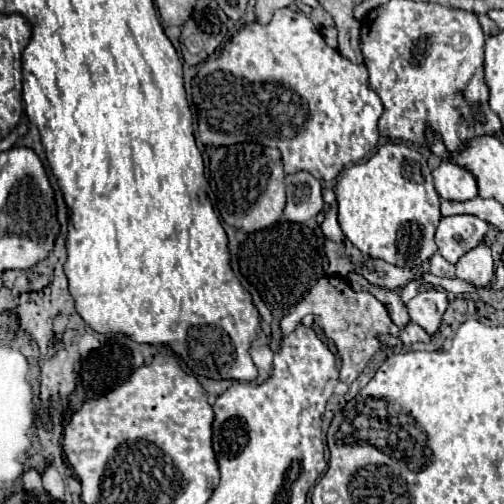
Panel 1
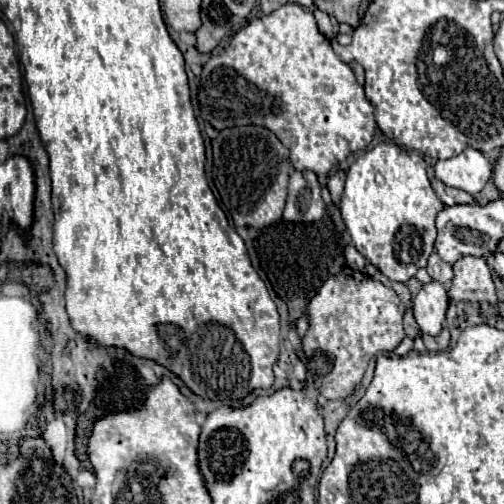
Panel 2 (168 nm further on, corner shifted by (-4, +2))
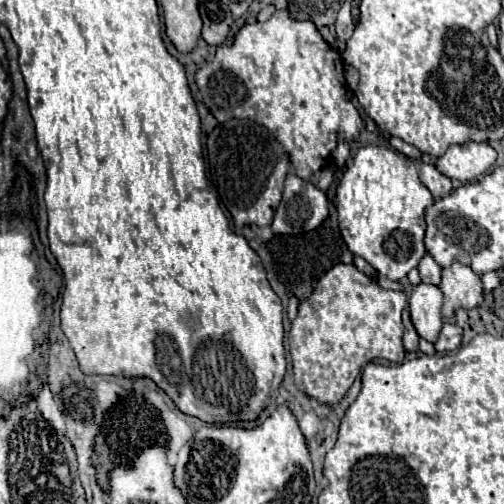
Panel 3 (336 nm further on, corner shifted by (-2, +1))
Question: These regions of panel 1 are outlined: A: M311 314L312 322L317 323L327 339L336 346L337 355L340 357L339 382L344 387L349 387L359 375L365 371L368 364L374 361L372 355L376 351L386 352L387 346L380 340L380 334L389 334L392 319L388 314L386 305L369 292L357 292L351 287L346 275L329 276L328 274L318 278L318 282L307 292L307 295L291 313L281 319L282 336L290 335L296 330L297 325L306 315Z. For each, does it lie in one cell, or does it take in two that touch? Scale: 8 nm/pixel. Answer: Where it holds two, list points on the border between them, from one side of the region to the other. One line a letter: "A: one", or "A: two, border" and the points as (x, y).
A: one

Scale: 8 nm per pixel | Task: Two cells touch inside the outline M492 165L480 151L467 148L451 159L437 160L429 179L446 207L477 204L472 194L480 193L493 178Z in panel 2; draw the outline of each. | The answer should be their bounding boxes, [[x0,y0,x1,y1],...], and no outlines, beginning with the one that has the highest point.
[[431,148,493,194],[429,174,477,207]]

